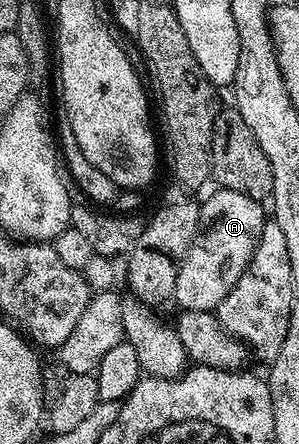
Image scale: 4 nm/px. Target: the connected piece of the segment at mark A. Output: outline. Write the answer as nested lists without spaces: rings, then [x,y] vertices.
[[[217,188],[215,192],[202,201],[202,224],[180,261],[174,294],[175,304],[178,303],[180,309],[216,311],[222,299],[226,299],[226,295],[235,289],[242,271],[246,271],[264,230],[266,209],[261,202],[229,189]]]

